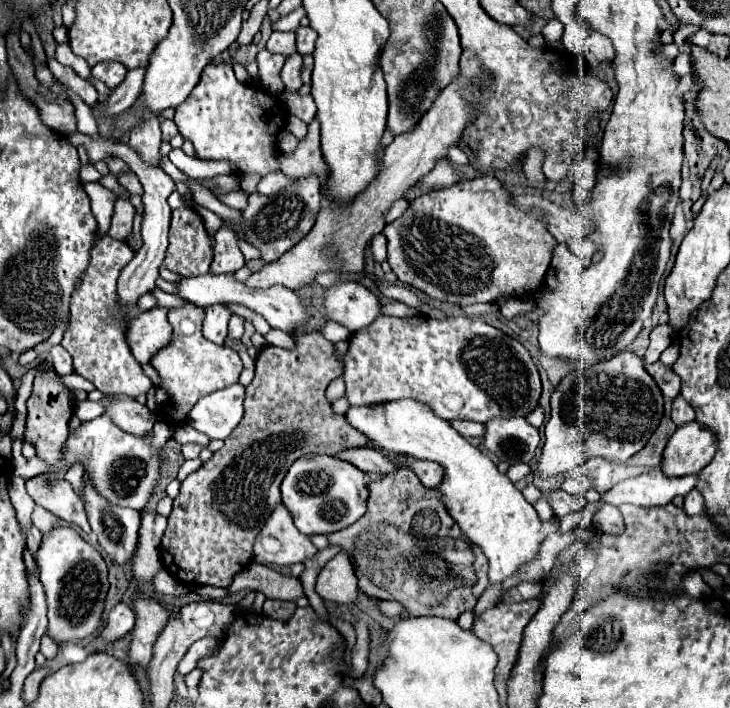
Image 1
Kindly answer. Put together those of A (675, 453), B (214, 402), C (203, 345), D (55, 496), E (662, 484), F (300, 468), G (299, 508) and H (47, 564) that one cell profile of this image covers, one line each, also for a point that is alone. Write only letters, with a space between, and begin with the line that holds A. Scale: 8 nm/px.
A
B
C
D
E
F G
H

